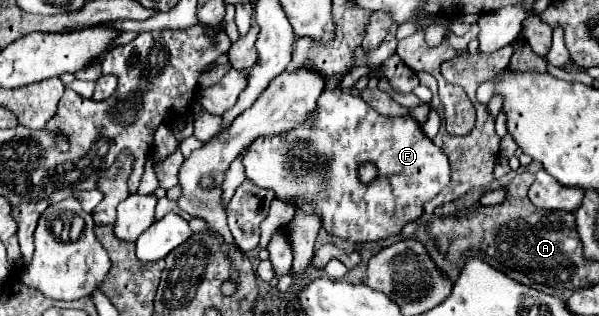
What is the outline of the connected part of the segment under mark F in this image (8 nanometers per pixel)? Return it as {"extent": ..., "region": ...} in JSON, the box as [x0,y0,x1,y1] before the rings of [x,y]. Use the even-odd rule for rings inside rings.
{"extent":[245,89,451,243],"region":[[[341,89],[323,91],[317,99],[315,119],[307,119],[295,129],[279,135],[265,135],[251,143],[245,155],[245,175],[257,187],[273,189],[281,201],[287,201],[295,211],[315,213],[321,217],[321,227],[335,237],[361,243],[397,235],[407,221],[421,219],[423,205],[433,199],[451,179],[447,155],[421,131],[411,117],[385,117],[371,109],[361,97],[343,93]],[[371,163],[377,167],[377,177],[371,183],[359,179],[359,167]]]}

